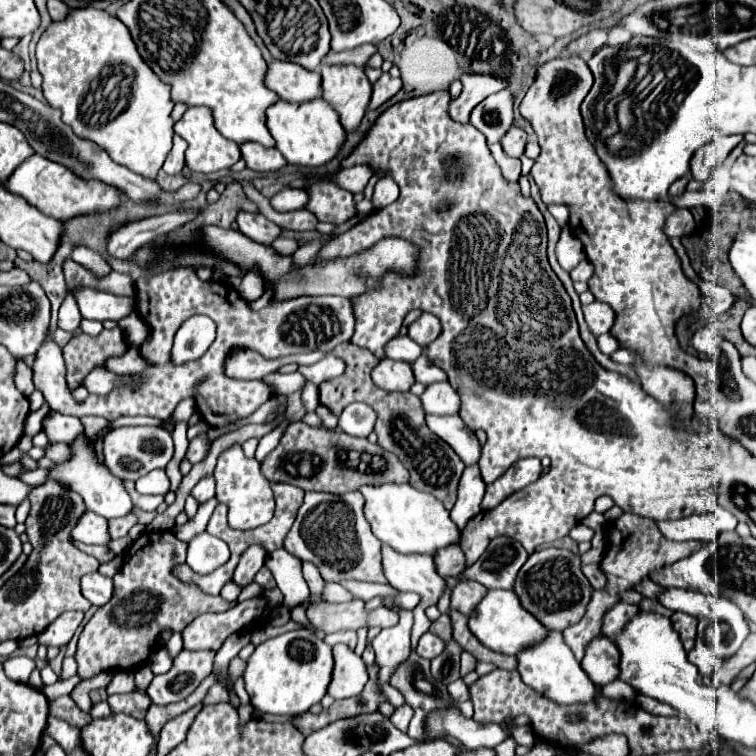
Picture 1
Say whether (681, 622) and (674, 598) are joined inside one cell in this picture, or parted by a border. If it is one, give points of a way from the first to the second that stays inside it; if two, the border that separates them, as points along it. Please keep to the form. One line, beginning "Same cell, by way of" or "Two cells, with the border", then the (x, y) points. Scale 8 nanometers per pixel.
Two cells, with the border (674, 611), (680, 611), (698, 618), (696, 644), (694, 644), (690, 651), (687, 651)

